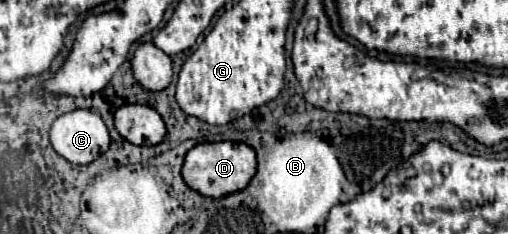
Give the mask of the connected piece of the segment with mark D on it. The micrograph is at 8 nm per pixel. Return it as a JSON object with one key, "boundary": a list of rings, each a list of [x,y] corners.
{"boundary":[[[244,142],[198,144],[186,154],[186,160],[182,166],[184,182],[192,190],[200,192],[202,196],[210,196],[210,198],[220,198],[220,196],[244,190],[254,174],[256,174],[256,152],[252,146]]]}

